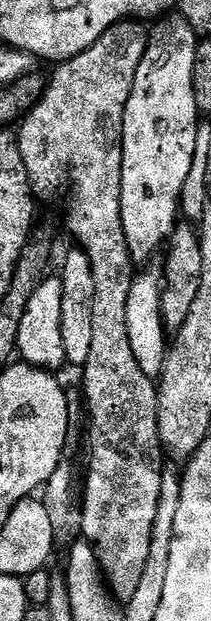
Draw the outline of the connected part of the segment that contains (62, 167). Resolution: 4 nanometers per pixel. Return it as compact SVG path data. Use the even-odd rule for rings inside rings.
M122 21L115 24L95 45L88 47L83 53L79 53L74 59L64 60L61 67L54 73L53 79L48 80L44 95L40 102L24 116L20 124L21 131L16 132L17 147L23 153L23 165L27 165L29 174L29 184L33 186L34 196L38 200L53 199L60 193L64 187L69 187L69 231L77 238L76 246L87 253L91 261L91 269L95 273L95 305L93 312L93 335L95 341L91 341L91 357L87 357L83 374L85 374L85 391L83 390L83 403L87 408L87 427L89 423L89 472L85 475L85 504L82 502L79 507L79 531L84 542L89 543L95 549L95 557L101 566L101 574L105 577L105 582L114 599L124 605L135 597L139 589L139 581L143 581L143 565L147 565L147 557L151 557L151 533L155 529L155 511L159 509L159 493L163 485L165 471L161 467L163 452L161 449L161 438L159 437L159 421L157 420L157 383L139 369L139 361L135 361L135 352L131 349L131 337L127 337L127 297L131 297L131 285L135 278L135 264L129 246L127 237L123 233L123 217L121 216L121 178L123 177L123 117L127 109L127 101L131 97L131 89L135 85L135 73L139 73L139 65L147 53L149 44L150 28L141 21Z

